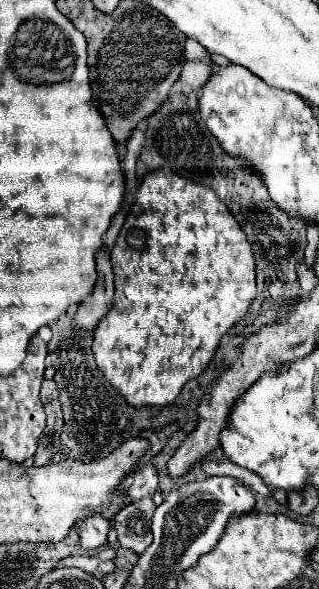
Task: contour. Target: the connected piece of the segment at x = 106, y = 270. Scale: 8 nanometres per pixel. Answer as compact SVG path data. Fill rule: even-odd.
M106 246L96 252L96 272L96 286L84 304L78 304L78 312L74 316L74 322L84 330L94 330L96 324L108 314L114 300L114 272Z

